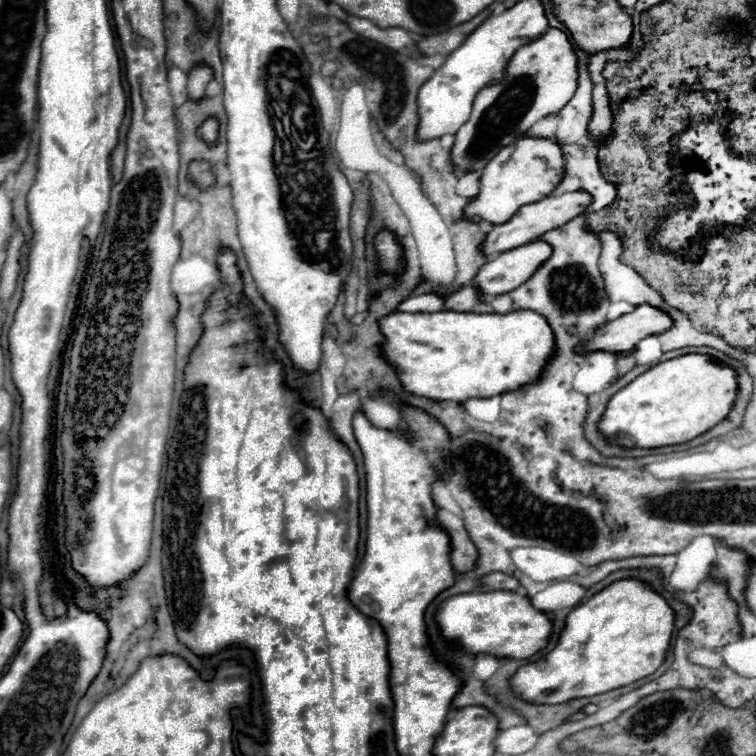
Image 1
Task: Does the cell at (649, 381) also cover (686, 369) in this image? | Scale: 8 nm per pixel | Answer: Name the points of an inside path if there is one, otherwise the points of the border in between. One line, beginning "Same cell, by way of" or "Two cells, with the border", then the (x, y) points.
Same cell, by way of (666, 374)

